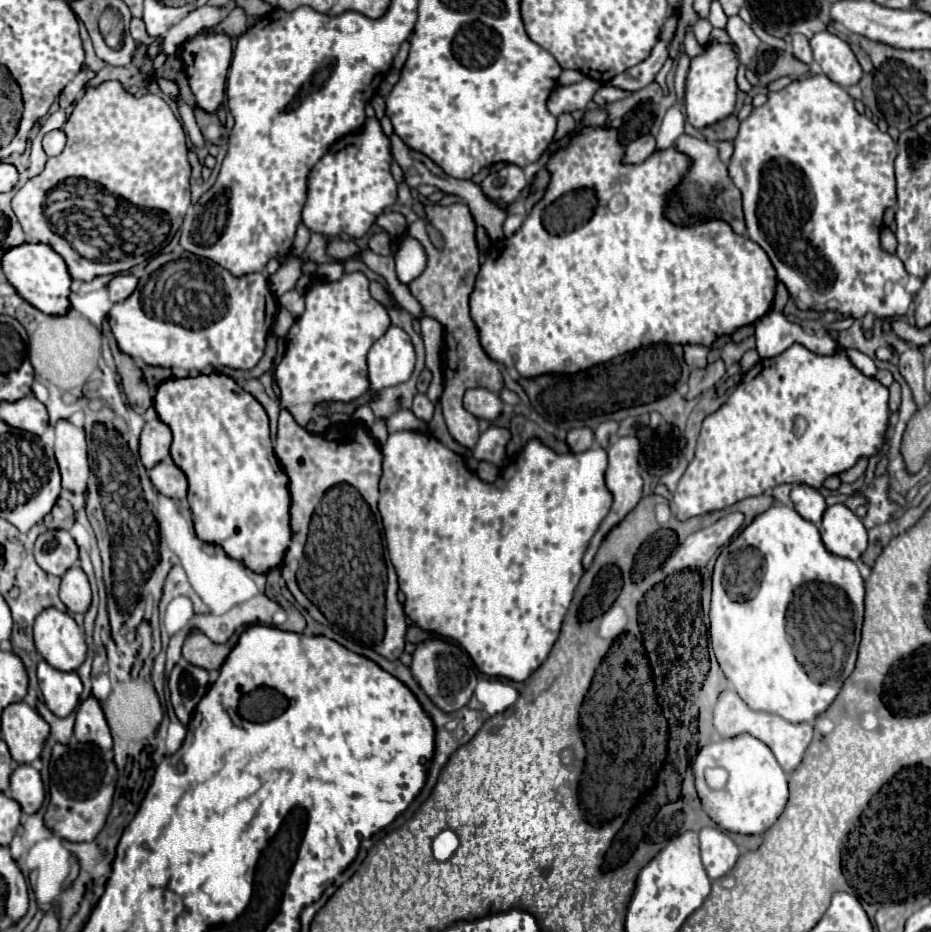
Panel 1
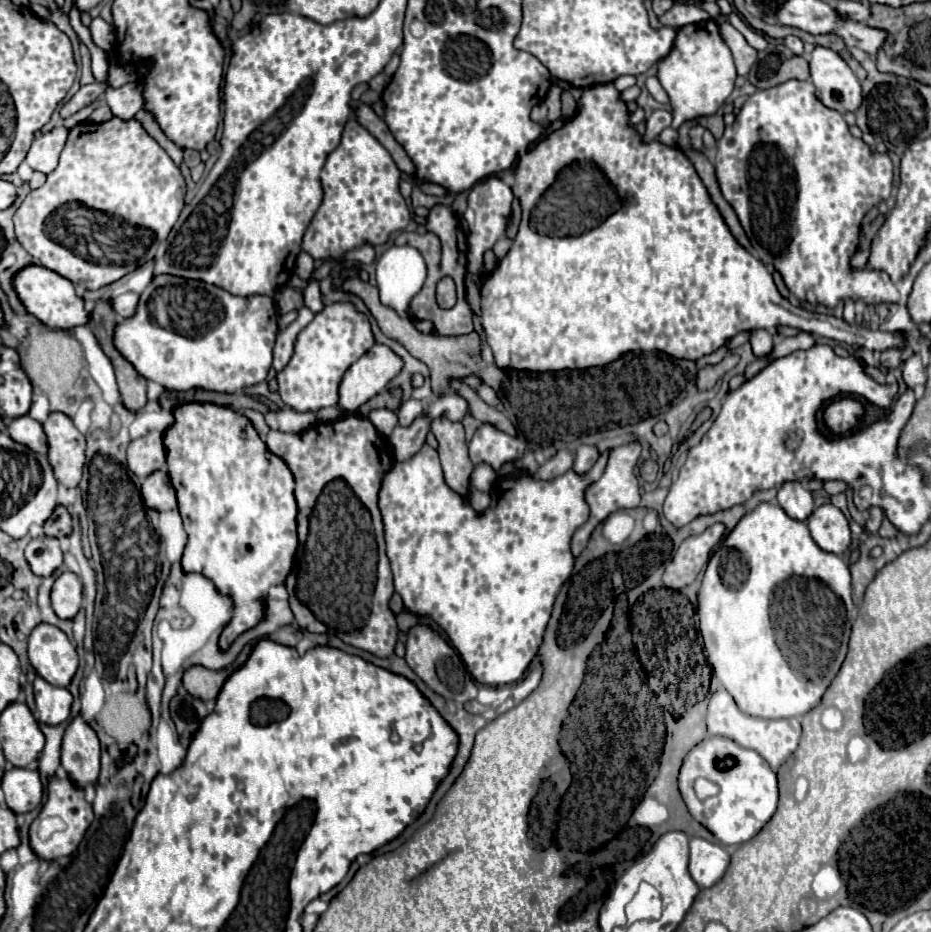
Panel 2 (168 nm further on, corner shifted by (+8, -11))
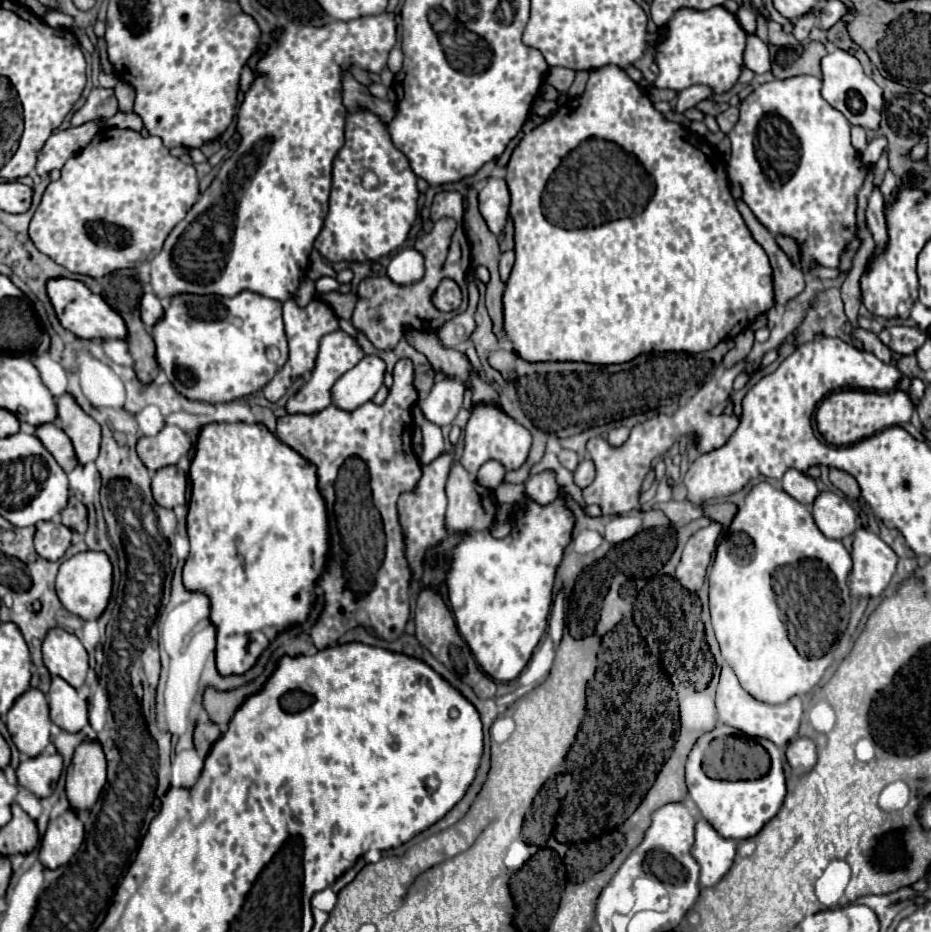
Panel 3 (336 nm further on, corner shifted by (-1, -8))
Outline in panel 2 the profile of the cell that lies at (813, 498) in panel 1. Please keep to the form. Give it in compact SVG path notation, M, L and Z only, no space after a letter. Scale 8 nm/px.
M799 481L783 483L777 493L777 501L789 517L799 519L799 521L805 521L811 515L811 511L815 509L811 491L805 489Z

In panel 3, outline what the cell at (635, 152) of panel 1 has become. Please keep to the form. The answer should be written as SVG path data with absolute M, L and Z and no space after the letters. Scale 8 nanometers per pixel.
M690 86L690 88L686 88L686 90L682 90L678 94L678 102L676 102L674 112L676 114L684 114L684 110L692 108L694 104L698 104L700 100L710 98L710 96L712 96L710 88L706 88L706 86Z

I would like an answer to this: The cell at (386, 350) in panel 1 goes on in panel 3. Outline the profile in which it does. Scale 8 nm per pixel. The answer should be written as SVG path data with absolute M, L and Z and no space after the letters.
M364 356L352 370L342 374L334 388L334 404L342 410L354 410L364 402L372 400L374 394L384 384L386 362L378 356Z

